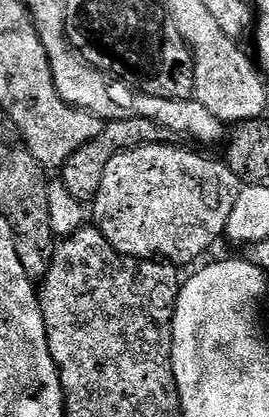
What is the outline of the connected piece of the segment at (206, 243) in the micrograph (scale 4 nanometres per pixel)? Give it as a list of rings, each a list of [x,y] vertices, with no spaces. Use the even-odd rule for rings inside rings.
[[[171,143],[145,144],[117,152],[101,173],[101,185],[97,189],[89,211],[95,219],[94,226],[117,249],[117,253],[134,259],[166,261],[172,265],[191,263],[199,259],[215,242],[224,238],[226,223],[237,202],[241,184],[226,162],[206,159],[195,151],[186,151]]]

